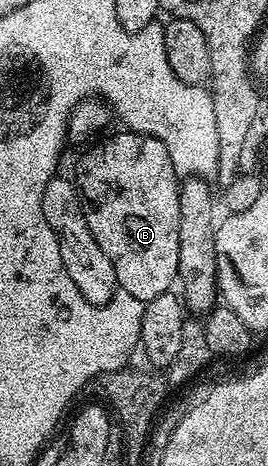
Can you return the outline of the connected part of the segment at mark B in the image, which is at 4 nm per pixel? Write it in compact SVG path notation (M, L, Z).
M120 130L109 139L101 138L97 147L87 148L89 151L76 167L74 182L84 205L86 225L90 233L94 233L94 241L98 241L102 253L110 257L110 265L114 265L117 288L125 291L130 298L137 299L137 304L143 305L162 293L172 291L177 282L180 183L170 161L170 153L162 141L149 135L138 135L135 131Z

